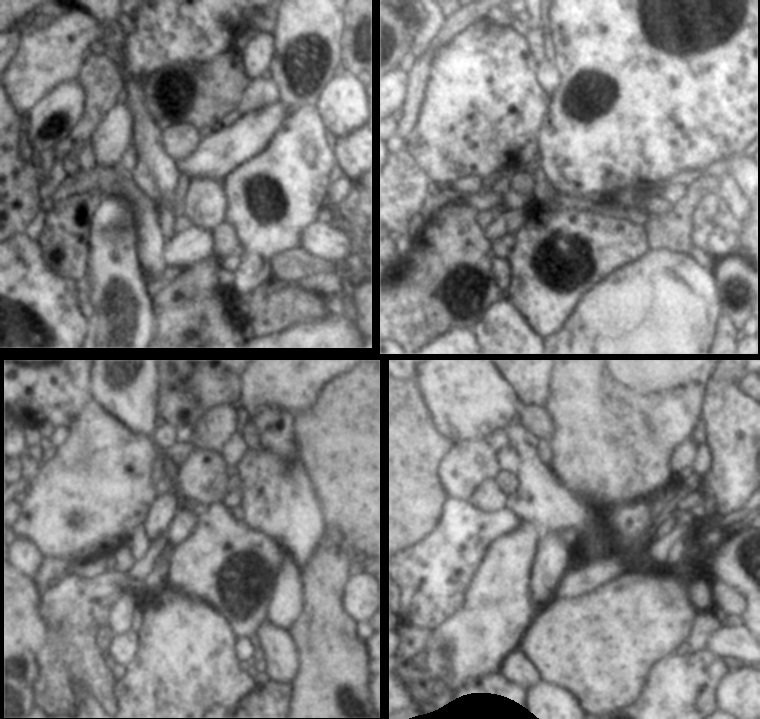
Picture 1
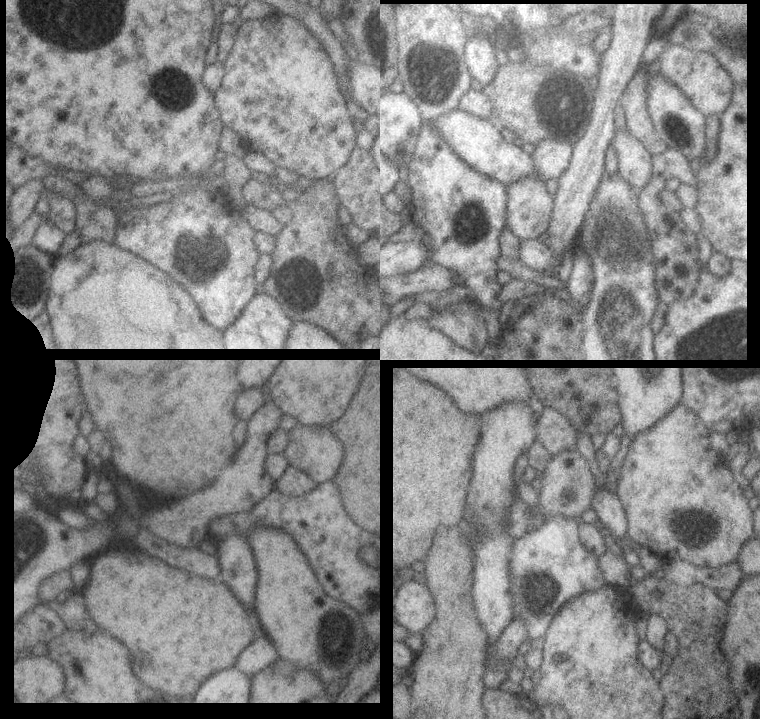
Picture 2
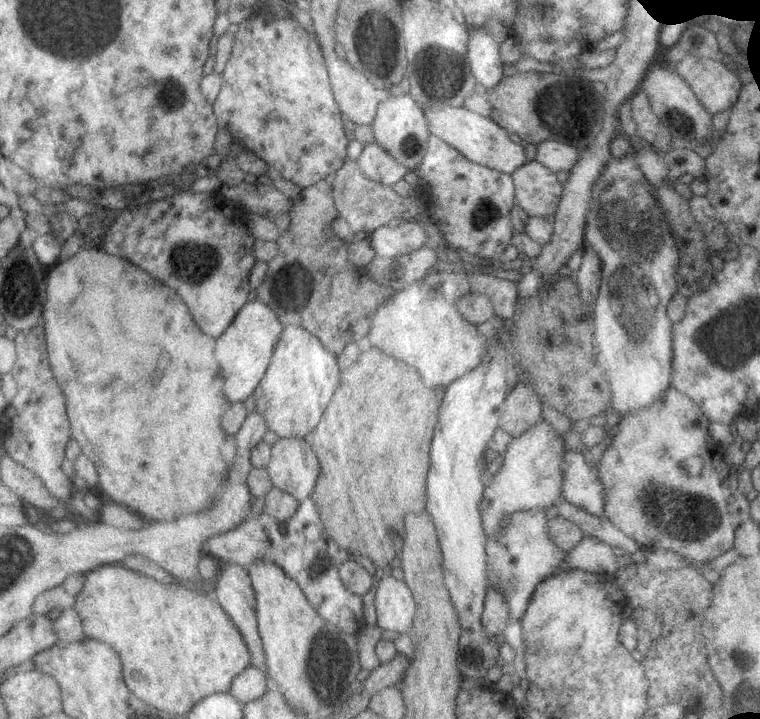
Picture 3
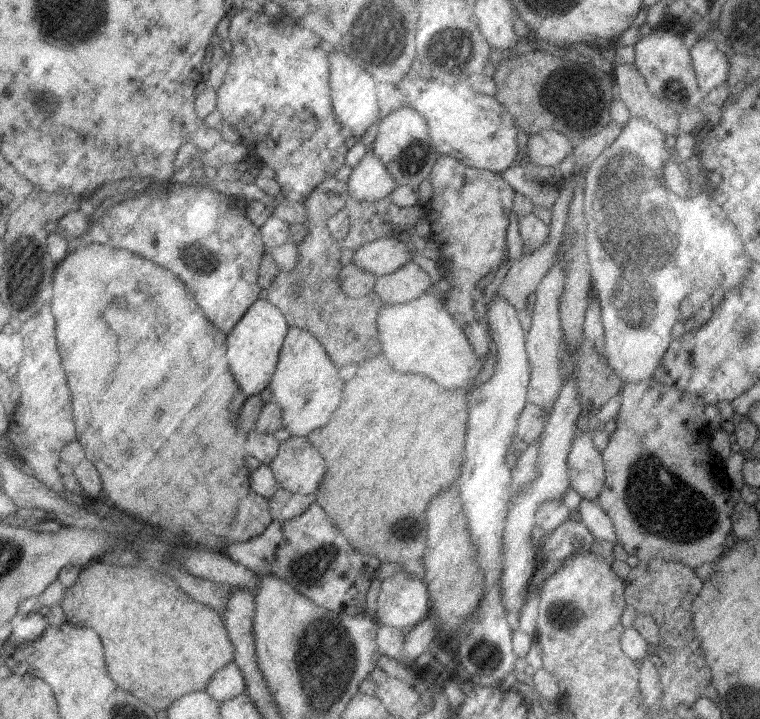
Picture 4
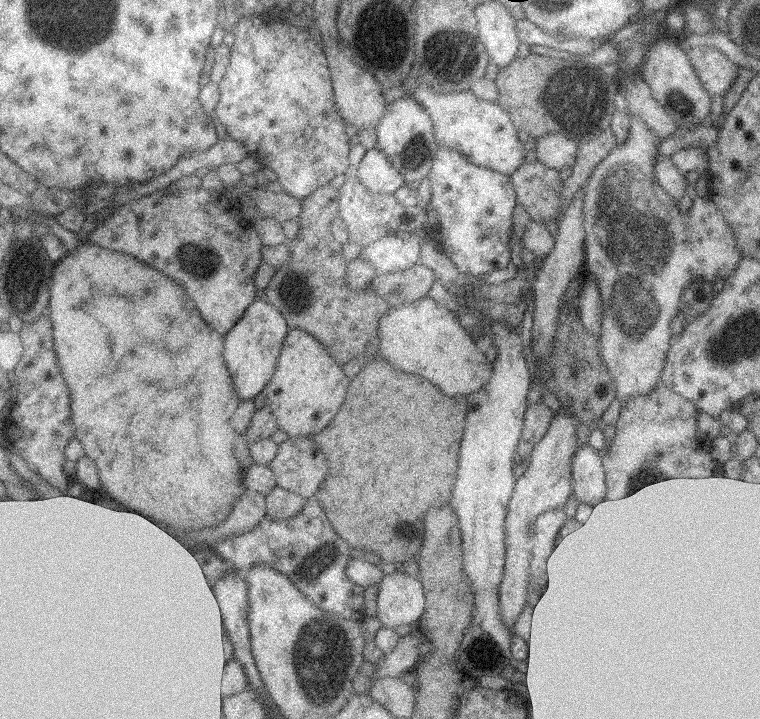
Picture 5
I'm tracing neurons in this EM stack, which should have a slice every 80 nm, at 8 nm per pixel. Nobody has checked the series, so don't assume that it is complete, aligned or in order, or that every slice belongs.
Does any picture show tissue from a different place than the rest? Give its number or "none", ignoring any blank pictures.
none

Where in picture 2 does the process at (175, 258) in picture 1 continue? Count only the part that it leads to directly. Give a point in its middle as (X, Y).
(534, 253)

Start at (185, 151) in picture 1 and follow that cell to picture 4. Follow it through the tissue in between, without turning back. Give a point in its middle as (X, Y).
(547, 148)

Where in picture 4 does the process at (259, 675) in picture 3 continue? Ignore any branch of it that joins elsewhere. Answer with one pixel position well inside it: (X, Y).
(228, 682)

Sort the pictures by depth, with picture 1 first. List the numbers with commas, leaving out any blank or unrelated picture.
1, 2, 3, 5, 4

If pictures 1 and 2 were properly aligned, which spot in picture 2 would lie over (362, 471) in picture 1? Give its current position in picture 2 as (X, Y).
(413, 481)

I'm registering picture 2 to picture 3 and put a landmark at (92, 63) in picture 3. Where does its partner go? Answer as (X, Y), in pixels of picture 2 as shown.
(96, 52)

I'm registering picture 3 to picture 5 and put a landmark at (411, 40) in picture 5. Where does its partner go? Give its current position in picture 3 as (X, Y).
(403, 48)

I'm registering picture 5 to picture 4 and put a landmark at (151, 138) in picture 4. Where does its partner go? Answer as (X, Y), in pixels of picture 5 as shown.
(152, 137)

